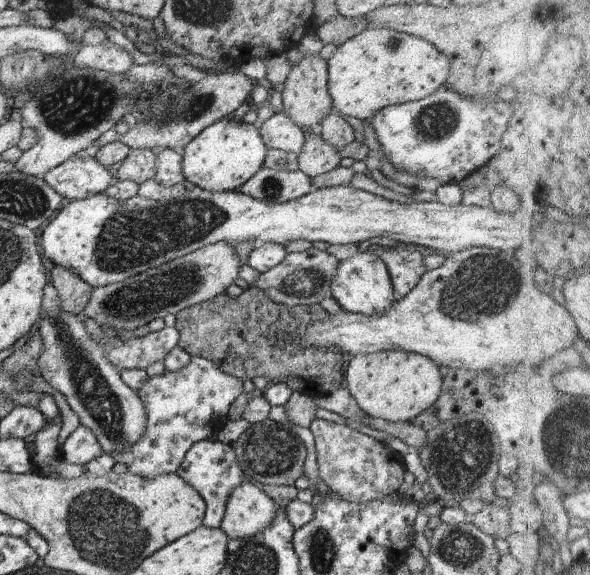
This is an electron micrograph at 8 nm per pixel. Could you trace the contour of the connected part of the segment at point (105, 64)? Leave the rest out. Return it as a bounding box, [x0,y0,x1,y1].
[69,39,133,74]

